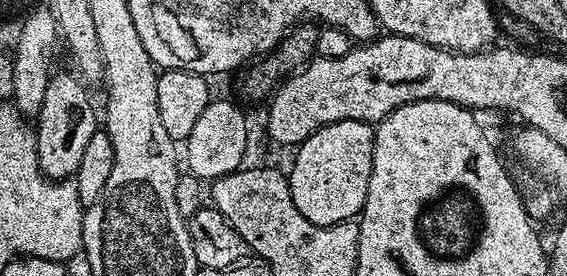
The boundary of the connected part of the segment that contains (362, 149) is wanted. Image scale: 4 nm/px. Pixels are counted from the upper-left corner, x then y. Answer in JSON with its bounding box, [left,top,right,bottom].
[288,120,374,228]

